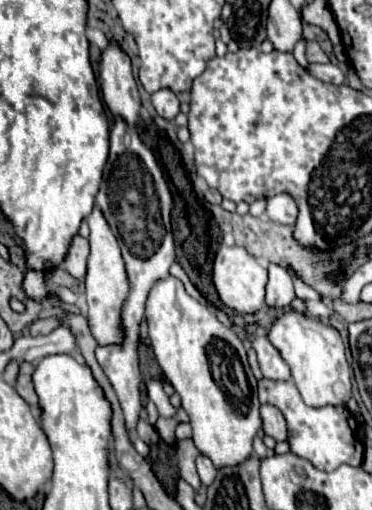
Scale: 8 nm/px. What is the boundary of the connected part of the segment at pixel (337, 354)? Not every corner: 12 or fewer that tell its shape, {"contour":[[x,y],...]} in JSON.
{"contour":[[279,314],[271,344],[307,406],[345,406],[351,366],[339,332]]}

